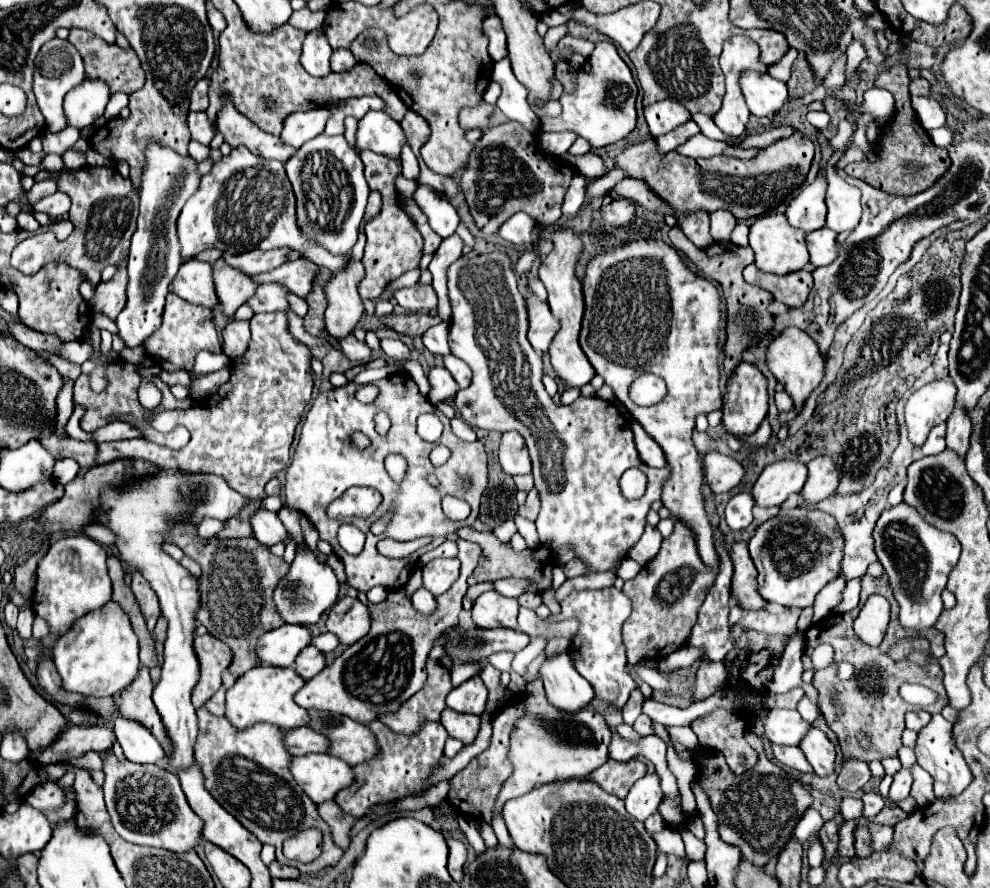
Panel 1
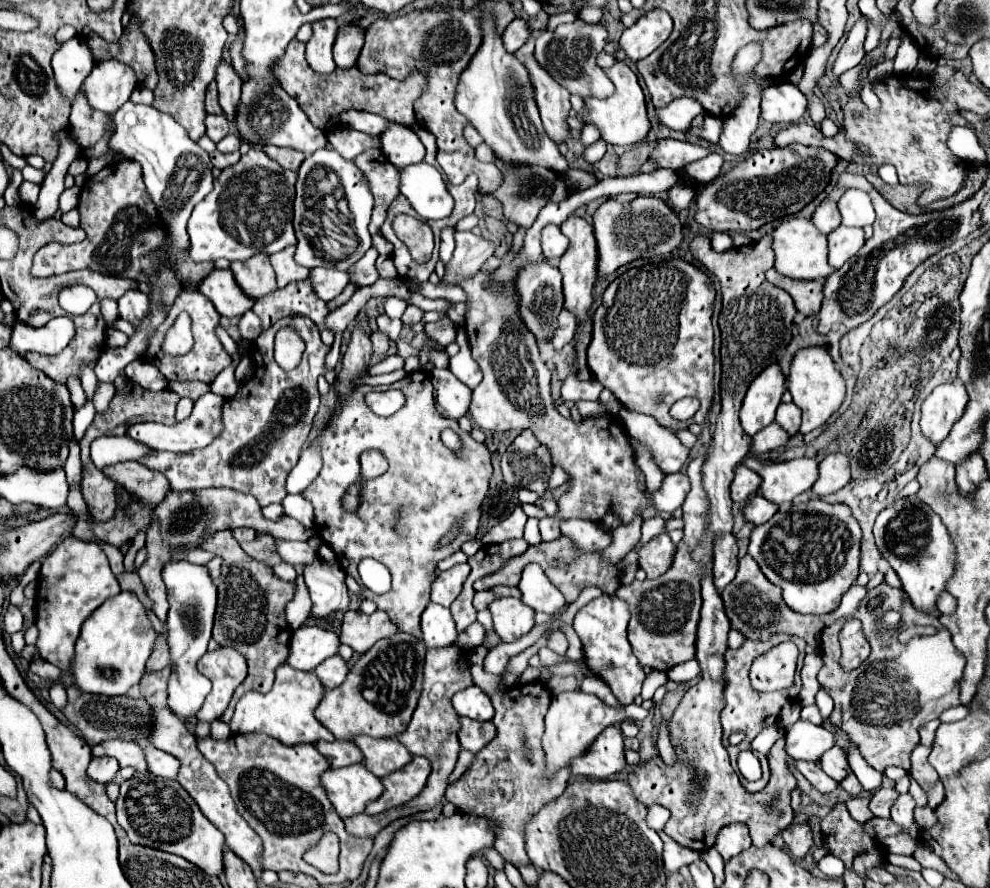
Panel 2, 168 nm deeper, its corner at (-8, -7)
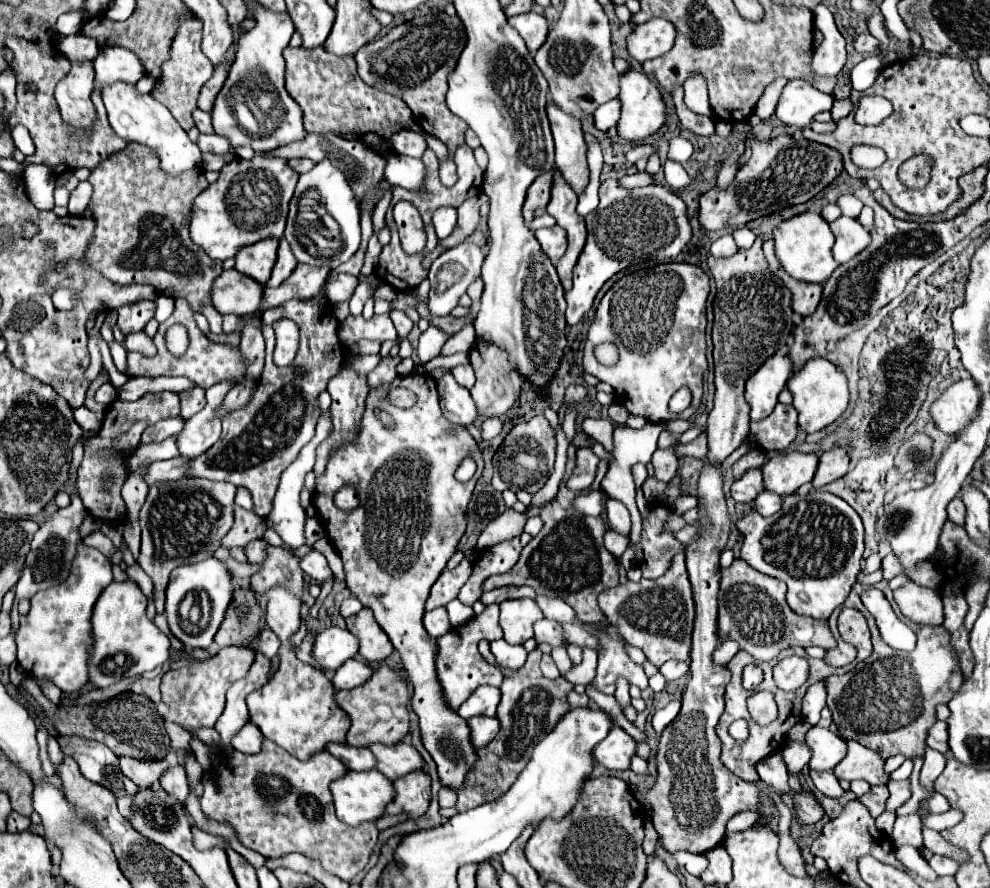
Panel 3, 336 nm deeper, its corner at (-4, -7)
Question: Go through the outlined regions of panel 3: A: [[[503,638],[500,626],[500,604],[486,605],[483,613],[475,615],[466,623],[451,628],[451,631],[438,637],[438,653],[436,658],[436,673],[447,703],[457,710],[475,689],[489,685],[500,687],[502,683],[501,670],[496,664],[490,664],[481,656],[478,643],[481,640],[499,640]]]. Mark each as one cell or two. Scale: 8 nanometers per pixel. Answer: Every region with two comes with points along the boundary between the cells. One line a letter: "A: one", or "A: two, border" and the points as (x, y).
A: one

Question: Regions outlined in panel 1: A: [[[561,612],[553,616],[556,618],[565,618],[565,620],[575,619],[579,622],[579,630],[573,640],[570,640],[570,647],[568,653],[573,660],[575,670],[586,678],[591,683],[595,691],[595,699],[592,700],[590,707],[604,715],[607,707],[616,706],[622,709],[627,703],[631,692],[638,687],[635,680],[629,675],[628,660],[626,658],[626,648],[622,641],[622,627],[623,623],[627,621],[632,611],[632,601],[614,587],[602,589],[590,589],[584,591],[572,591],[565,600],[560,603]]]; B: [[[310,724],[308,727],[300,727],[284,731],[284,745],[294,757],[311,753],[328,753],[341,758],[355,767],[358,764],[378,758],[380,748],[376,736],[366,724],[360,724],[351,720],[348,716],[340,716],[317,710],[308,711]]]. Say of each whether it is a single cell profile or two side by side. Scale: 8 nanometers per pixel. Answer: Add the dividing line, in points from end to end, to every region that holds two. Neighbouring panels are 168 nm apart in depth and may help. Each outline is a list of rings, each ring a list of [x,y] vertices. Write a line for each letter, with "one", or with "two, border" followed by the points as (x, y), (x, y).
A: one
B: two, border (307, 727), (319, 731), (326, 737), (329, 741), (328, 752)

